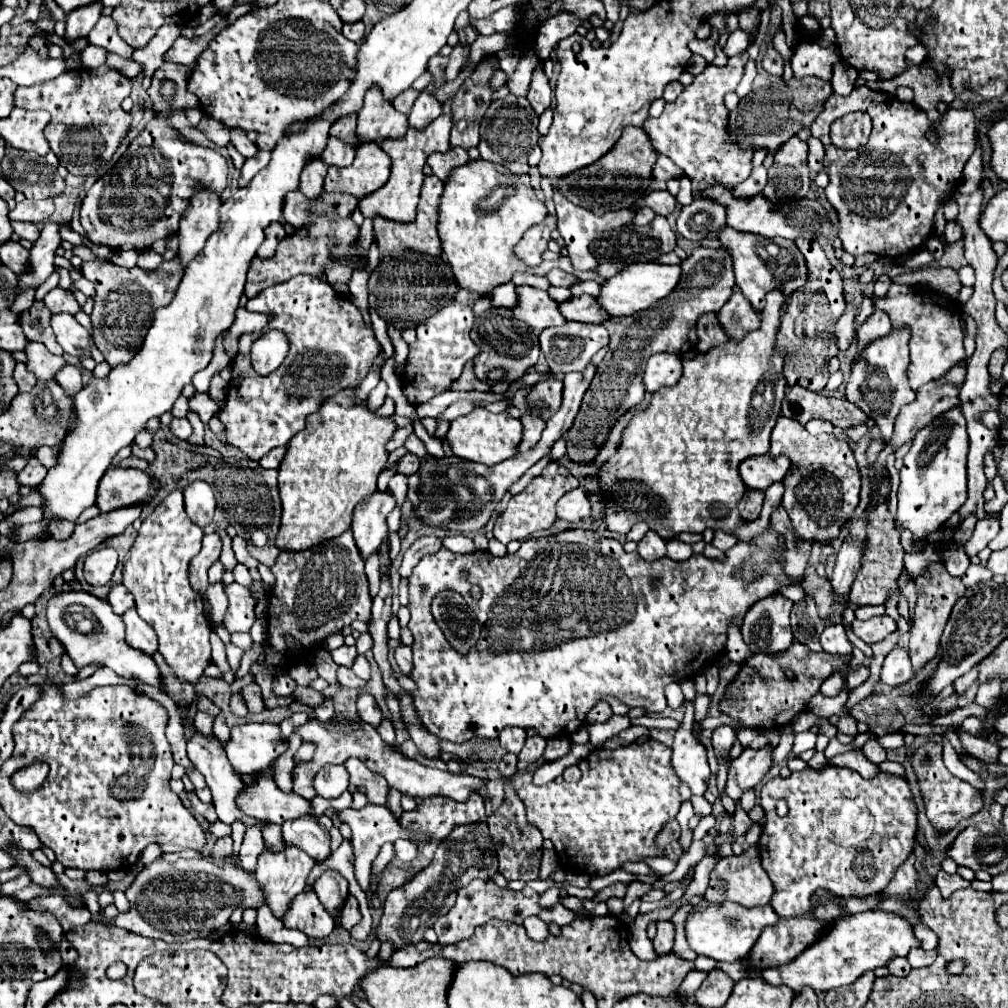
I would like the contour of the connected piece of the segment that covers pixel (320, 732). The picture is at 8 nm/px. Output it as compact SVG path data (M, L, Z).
M338 713L334 715L330 721L308 721L302 727L294 729L302 741L310 741L316 745L316 755L310 763L296 763L294 771L292 771L292 781L294 781L294 793L312 799L316 795L316 791L312 789L312 779L314 775L328 763L344 763L348 757L358 757L360 761L366 763L368 769L378 771L390 787L398 789L400 793L406 793L410 797L432 797L432 795L440 795L440 797L450 797L454 801L466 801L472 793L480 791L488 781L474 777L474 775L450 775L448 771L442 769L432 769L426 767L414 759L404 757L400 751L394 751L390 745L386 745L380 735L376 733L374 727L370 727L368 723L362 723L362 719L358 719L356 713Z

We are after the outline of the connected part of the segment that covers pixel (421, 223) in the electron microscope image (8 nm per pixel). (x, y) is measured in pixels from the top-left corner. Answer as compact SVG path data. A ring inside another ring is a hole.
M426 175L424 183L422 183L422 195L420 195L420 203L418 203L418 215L414 219L414 223L394 223L392 219L374 219L374 233L376 233L376 241L380 247L380 255L390 257L394 251L402 251L402 249L414 249L420 253L430 253L430 255L440 255L440 237L436 231L436 207L438 207L438 199L442 195L442 187L444 183L436 177L436 175Z

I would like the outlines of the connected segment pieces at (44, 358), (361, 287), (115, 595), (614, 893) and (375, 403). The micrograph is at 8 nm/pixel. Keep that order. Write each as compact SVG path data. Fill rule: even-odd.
M28 341L26 345L26 367L38 377L38 379L54 379L54 373L64 367L64 357L52 355L44 343Z
M354 269L352 279L350 279L350 295L354 297L352 303L362 309L368 311L368 291L366 291L366 281L368 281L368 271L366 269Z
M114 585L108 593L108 603L112 605L116 615L122 615L128 607L134 607L134 597L130 595L130 591L126 591L124 585Z
M614 883L614 885L606 887L606 889L602 889L596 895L596 901L606 901L608 897L620 897L620 899L624 899L626 891L628 891L628 883Z
M380 380L378 385L373 389L368 397L368 406L370 409L377 409L381 407L387 396L387 384L384 380Z

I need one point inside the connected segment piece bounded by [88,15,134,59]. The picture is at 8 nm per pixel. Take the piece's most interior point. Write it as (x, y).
(104, 34)

